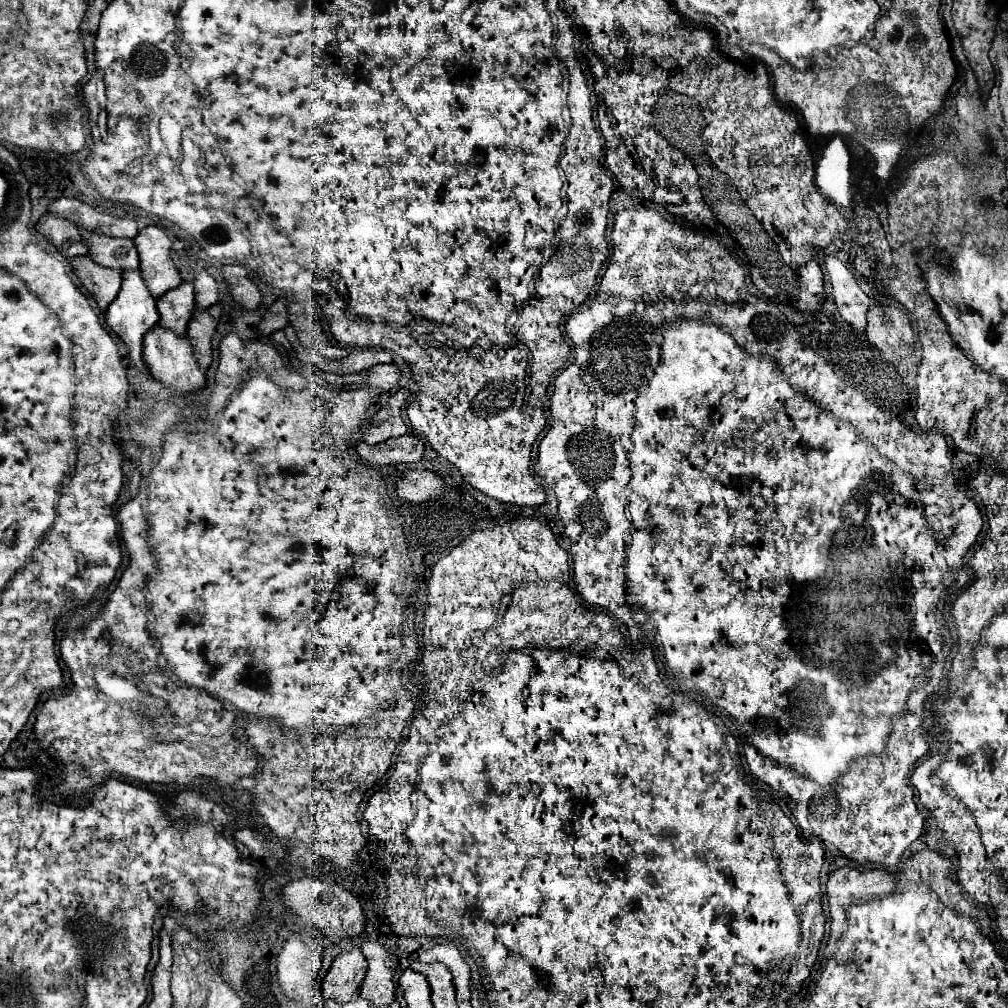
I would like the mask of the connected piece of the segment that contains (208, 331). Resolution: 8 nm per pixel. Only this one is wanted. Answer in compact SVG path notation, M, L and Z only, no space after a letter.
M197 310L193 314L193 320L189 322L187 338L191 340L197 364L203 372L207 372L211 364L211 338L213 338L215 326L217 326L217 320L211 316L209 310Z

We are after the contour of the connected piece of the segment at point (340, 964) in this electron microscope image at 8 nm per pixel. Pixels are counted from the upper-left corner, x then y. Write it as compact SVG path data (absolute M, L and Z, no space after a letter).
M361 950L339 954L321 982L323 998L335 1000L341 1004L349 1002L365 978L365 966L367 966L367 960L361 954Z

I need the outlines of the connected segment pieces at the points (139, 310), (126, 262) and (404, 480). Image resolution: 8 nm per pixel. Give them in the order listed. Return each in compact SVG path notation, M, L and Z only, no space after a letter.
M123 272L123 284L121 284L121 290L117 294L117 298L111 302L107 314L107 324L111 326L111 330L123 340L123 344L127 346L129 350L129 358L131 358L131 364L135 368L139 368L145 376L149 376L149 368L145 366L143 362L143 336L153 328L157 326L159 322L159 312L157 312L157 306L155 306L155 298L149 294L145 282L141 280L139 272Z
M81 230L83 242L88 244L89 256L101 266L119 270L139 270L139 256L130 239L107 238Z
M405 470L397 480L397 496L407 502L425 502L443 490L443 480L429 470Z

